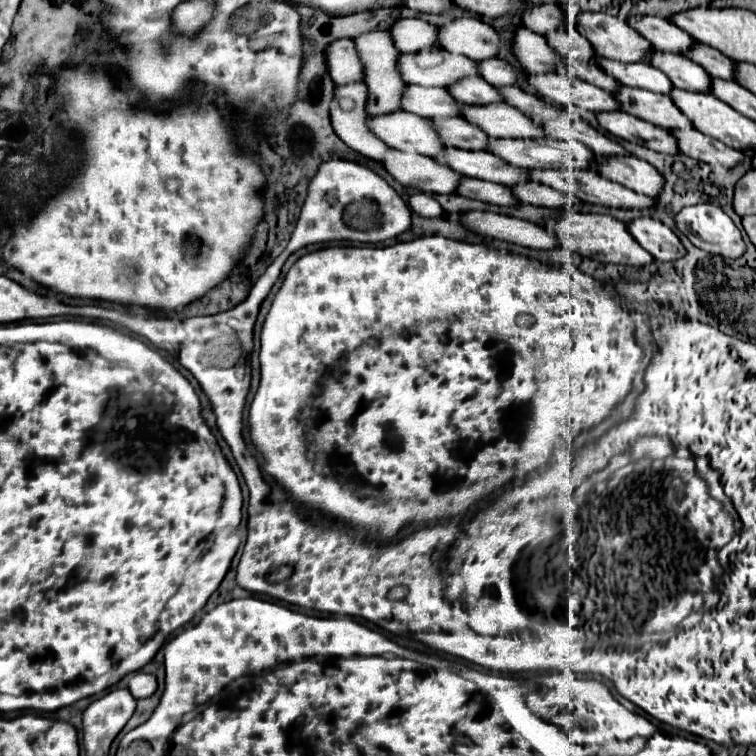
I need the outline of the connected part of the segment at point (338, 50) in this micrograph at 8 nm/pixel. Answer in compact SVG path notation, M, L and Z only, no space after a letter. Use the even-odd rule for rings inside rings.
M335 40L327 46L325 56L335 84L355 84L365 80L361 58L353 40Z

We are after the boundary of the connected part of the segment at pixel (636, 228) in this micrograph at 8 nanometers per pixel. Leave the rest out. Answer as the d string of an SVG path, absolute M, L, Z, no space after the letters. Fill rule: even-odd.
M637 218L629 224L629 232L659 262L671 262L687 254L679 236L659 220Z

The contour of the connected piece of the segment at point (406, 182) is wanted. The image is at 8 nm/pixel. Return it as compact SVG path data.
M391 150L383 164L403 186L411 186L427 194L453 194L463 180L455 170L421 154Z

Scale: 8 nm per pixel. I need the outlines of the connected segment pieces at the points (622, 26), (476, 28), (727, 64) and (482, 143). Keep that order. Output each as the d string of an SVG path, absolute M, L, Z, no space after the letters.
M579 14L577 30L591 42L595 52L603 58L619 62L647 62L651 60L653 46L633 30L625 20L609 14Z
M457 18L439 28L439 46L451 54L463 54L475 62L501 54L501 36L477 18Z
M695 44L693 50L689 50L687 54L691 60L699 62L713 78L721 78L721 80L733 80L735 82L735 62L723 54L719 54L719 50L711 48L711 46L703 46L703 44Z
M463 116L459 118L441 118L431 120L443 142L447 146L463 148L463 150L489 150L491 138L475 124L467 122Z

